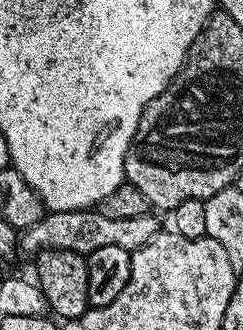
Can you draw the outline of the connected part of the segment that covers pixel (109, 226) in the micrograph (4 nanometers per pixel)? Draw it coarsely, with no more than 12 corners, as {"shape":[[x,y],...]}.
{"shape":[[99,208],[53,210],[23,231],[29,256],[137,250],[162,226],[149,212],[110,220]]}

